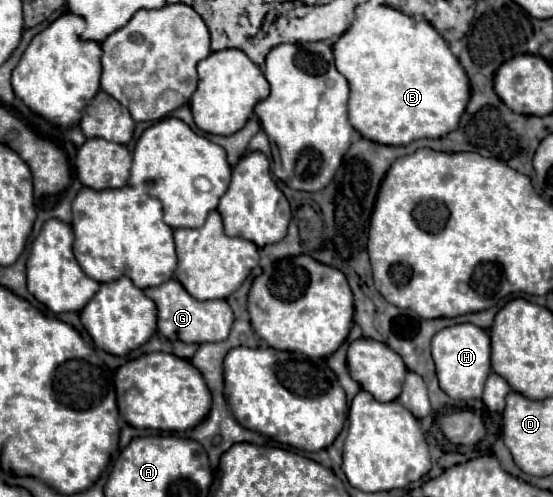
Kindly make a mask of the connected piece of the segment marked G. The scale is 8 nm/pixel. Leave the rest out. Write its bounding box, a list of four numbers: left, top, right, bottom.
[145,280,233,344]

